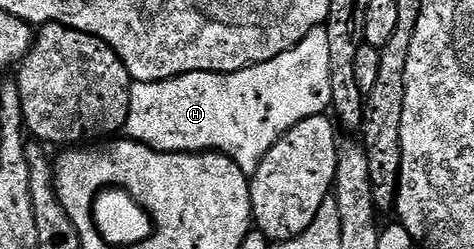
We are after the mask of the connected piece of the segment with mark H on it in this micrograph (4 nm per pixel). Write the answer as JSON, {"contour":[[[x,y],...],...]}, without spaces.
{"contour":[[[325,26],[312,29],[304,41],[292,49],[272,57],[272,61],[241,67],[227,75],[211,71],[197,71],[177,75],[175,79],[161,79],[155,83],[130,84],[130,108],[124,131],[131,139],[157,151],[216,151],[227,155],[248,177],[256,173],[260,161],[300,121],[327,114],[331,110],[332,77],[328,61],[328,33]]]}

